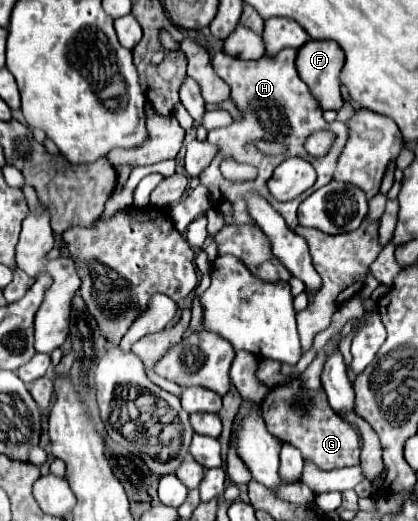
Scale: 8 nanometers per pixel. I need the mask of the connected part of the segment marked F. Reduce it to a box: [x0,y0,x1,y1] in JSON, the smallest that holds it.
[297,40,343,110]

